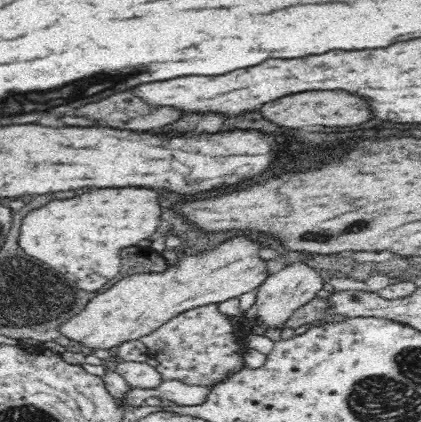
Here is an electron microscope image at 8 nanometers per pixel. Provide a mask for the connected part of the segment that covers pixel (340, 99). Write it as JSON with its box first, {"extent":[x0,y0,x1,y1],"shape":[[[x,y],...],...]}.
{"extent":[260,91,372,127],"shape":[[[324,91],[324,93],[296,93],[292,97],[280,97],[270,101],[260,109],[262,117],[282,127],[306,127],[306,125],[322,125],[322,127],[348,127],[360,125],[372,119],[368,105],[350,93],[344,91]]]}

